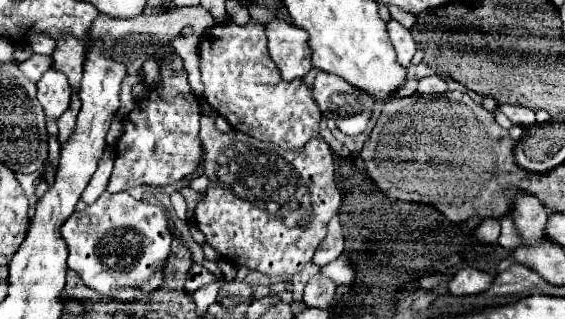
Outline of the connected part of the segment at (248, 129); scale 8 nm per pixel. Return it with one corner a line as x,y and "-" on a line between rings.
250,19
246,25
232,21
214,25
200,39
200,73
204,99
236,131
260,141
276,143
288,151
300,151
304,143
318,135
322,113
304,79
284,81
280,69
268,55
264,23

